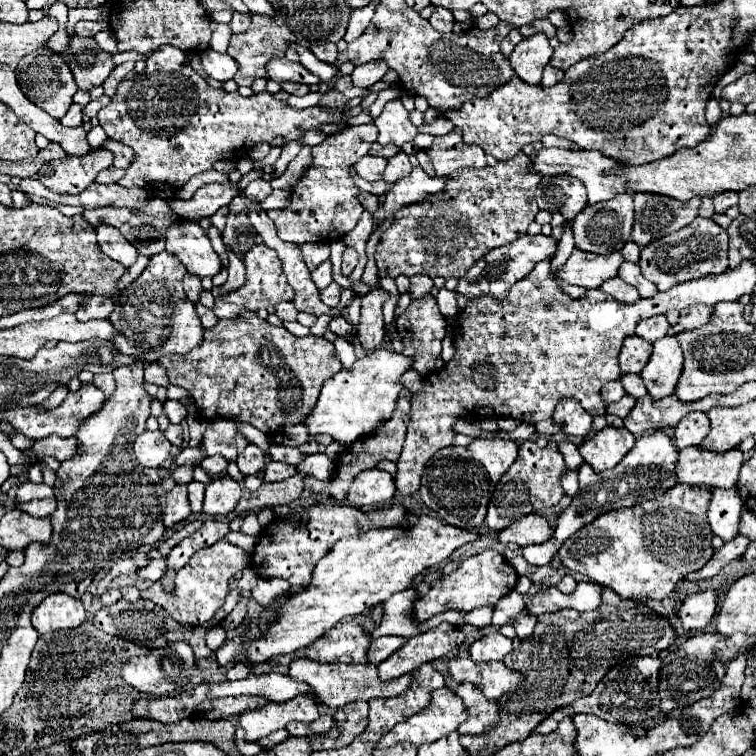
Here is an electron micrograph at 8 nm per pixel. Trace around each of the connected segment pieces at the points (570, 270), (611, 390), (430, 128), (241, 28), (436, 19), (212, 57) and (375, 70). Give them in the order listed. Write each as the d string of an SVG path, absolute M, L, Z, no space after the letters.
M575 247L567 263L559 269L559 279L585 289L597 289L601 287L603 281L617 277L621 263L623 263L621 253L595 255Z
M611 381L609 385L603 387L601 395L603 395L603 399L605 399L607 403L611 403L611 401L619 401L619 399L625 395L625 389L623 389L621 381Z
M439 116L434 121L434 124L421 126L419 127L419 131L436 137L446 135L447 133L452 131L454 127L455 126L453 125L453 123L451 123L451 121L449 121L449 119Z
M233 13L233 19L231 19L231 33L245 33L245 31L249 29L249 23L251 23L251 13L247 13L247 15Z
M437 7L437 9L435 9L435 13L431 15L429 23L433 25L433 29L437 29L437 31L443 31L443 33L449 33L449 31L453 29L453 23L455 23L455 19L453 19L453 15L451 15L451 11L449 11L449 9Z
M205 51L205 53L201 53L201 61L203 61L203 69L207 71L207 75L217 79L217 81L233 79L237 69L239 69L239 65L227 53Z
M371 61L367 65L355 67L355 71L351 73L351 79L353 79L355 87L369 89L373 83L381 81L387 71L389 71L389 65L385 61Z

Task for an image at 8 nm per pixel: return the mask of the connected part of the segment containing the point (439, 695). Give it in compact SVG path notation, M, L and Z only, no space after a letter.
M449 687L433 689L431 691L431 703L423 711L415 713L413 717L409 717L407 721L395 725L375 747L377 749L387 749L389 745L395 745L399 741L409 741L409 743L413 743L417 747L423 745L423 743L433 743L433 741L449 735L451 731L455 731L463 721L465 721L465 705L463 705L463 699L457 697Z

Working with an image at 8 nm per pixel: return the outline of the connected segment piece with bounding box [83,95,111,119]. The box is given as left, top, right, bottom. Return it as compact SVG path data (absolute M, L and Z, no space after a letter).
M103 95L103 97L99 97L99 99L93 99L91 103L87 103L85 107L83 107L83 115L87 117L87 119L93 119L93 117L97 117L97 113L109 103L111 99L107 97L107 95Z

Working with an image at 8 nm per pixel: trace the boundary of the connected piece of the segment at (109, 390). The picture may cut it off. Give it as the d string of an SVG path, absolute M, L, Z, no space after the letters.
M95 375L95 381L93 381L107 397L111 397L113 395L113 391L115 391L115 379L113 379L113 375Z

